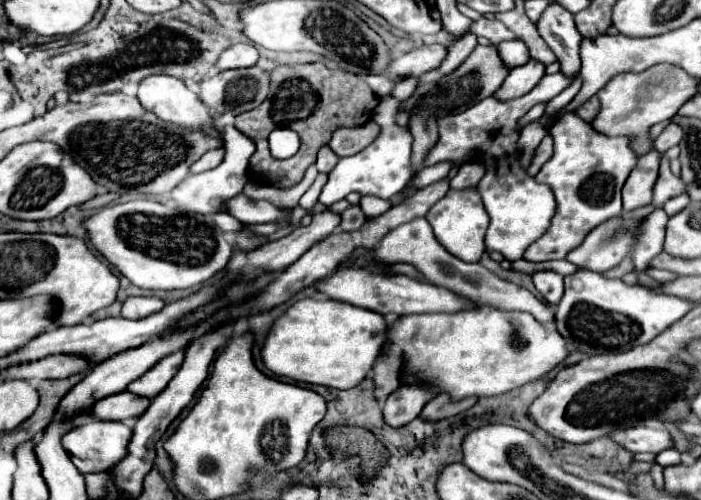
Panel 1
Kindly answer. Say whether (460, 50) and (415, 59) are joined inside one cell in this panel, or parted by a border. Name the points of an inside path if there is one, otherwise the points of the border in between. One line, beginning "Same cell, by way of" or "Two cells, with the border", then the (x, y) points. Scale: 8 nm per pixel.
Two cells, with the border (419, 77), (437, 70), (442, 65), (448, 53), (448, 47)

